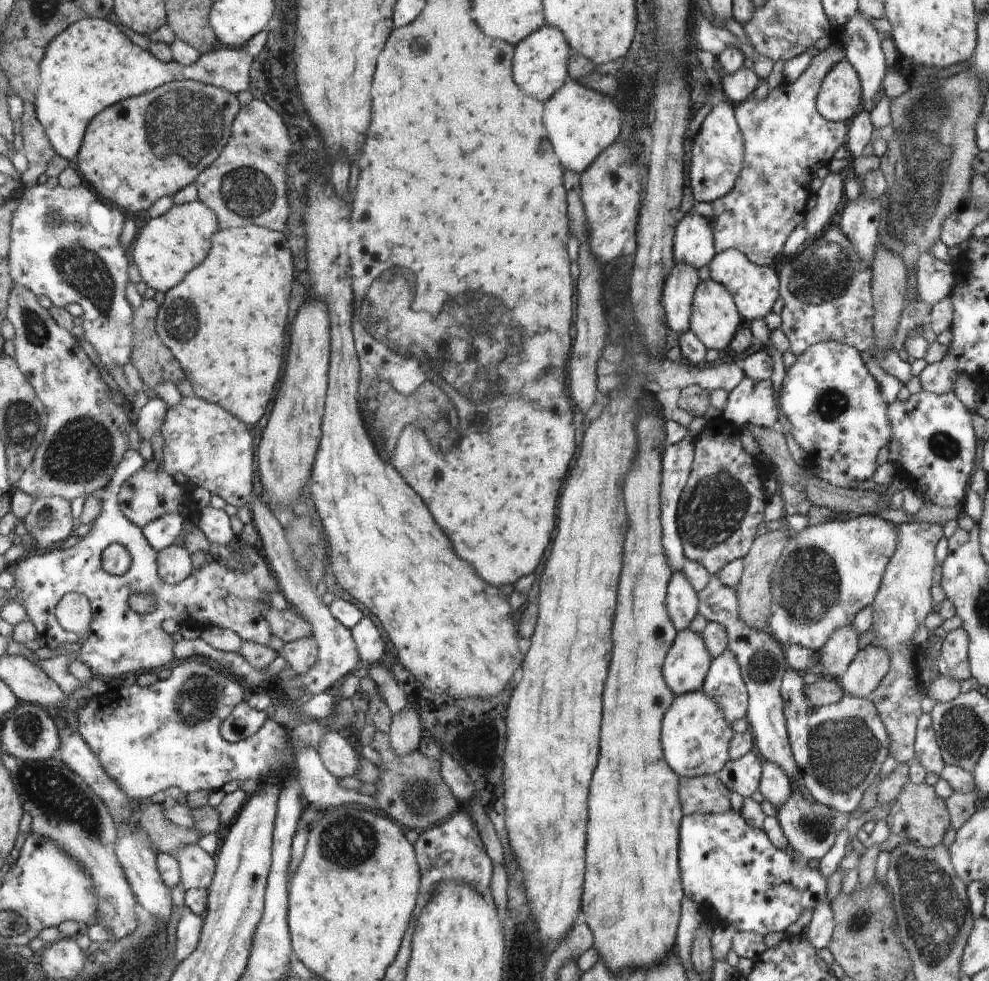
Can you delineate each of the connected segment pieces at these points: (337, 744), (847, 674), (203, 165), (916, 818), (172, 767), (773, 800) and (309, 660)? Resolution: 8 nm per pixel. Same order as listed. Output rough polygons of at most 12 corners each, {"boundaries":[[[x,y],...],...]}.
{"boundaries":[[[341,731],[316,752],[334,778],[354,777],[360,754]],[[870,644],[839,676],[850,696],[864,698],[890,668],[890,652]],[[170,82],[111,106],[76,161],[148,212],[232,140],[236,93]],[[926,783],[908,784],[892,802],[889,837],[920,848],[942,844],[950,818]],[[220,662],[94,695],[76,726],[137,801],[288,776],[268,717],[231,743],[244,700]],[[764,761],[760,793],[776,809],[790,800],[791,778]],[[313,636],[286,643],[278,657],[298,675],[316,664]]]}

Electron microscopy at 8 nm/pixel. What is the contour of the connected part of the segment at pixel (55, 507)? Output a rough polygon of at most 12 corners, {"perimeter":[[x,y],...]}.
{"perimeter":[[37,499],[24,521],[42,550],[79,525],[70,500]]}

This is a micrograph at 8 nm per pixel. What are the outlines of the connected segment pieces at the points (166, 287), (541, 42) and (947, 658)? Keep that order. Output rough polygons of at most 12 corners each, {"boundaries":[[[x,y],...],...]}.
{"boundaries":[[[204,202],[147,222],[131,252],[170,292],[208,260],[220,229]],[[544,25],[515,45],[514,78],[545,103],[568,82],[572,50]],[[967,630],[946,633],[938,674],[972,677]]]}

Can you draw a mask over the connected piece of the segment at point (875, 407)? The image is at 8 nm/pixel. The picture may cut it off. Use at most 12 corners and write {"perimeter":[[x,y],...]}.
{"perimeter":[[855,346],[785,372],[790,434],[838,488],[875,476],[892,424]]}

